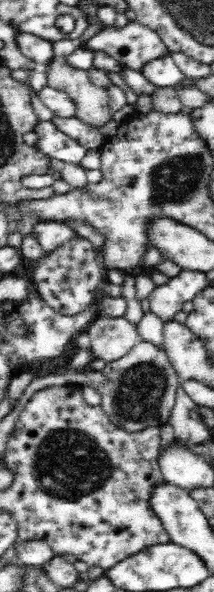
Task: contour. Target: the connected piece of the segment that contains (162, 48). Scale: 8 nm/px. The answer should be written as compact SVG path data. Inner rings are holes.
M137 21L123 27L109 26L87 41L91 51L105 51L117 60L121 67L143 72L145 65L155 59L170 56L170 49L150 27Z

